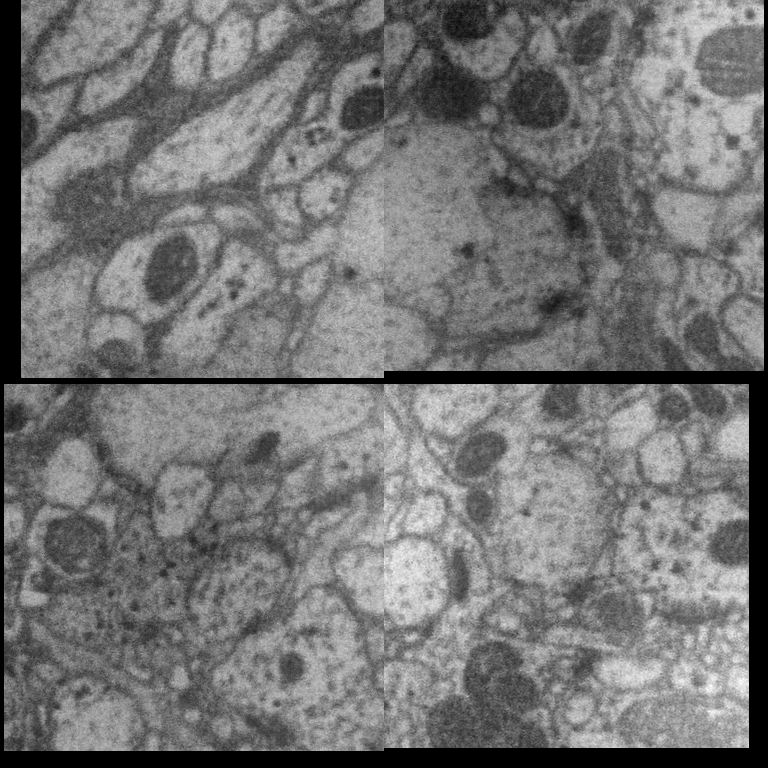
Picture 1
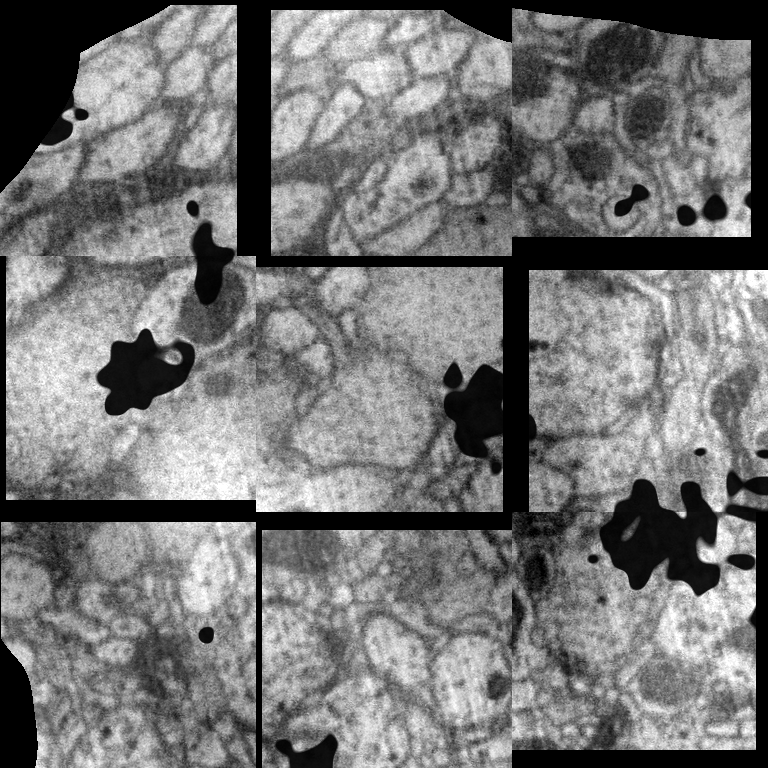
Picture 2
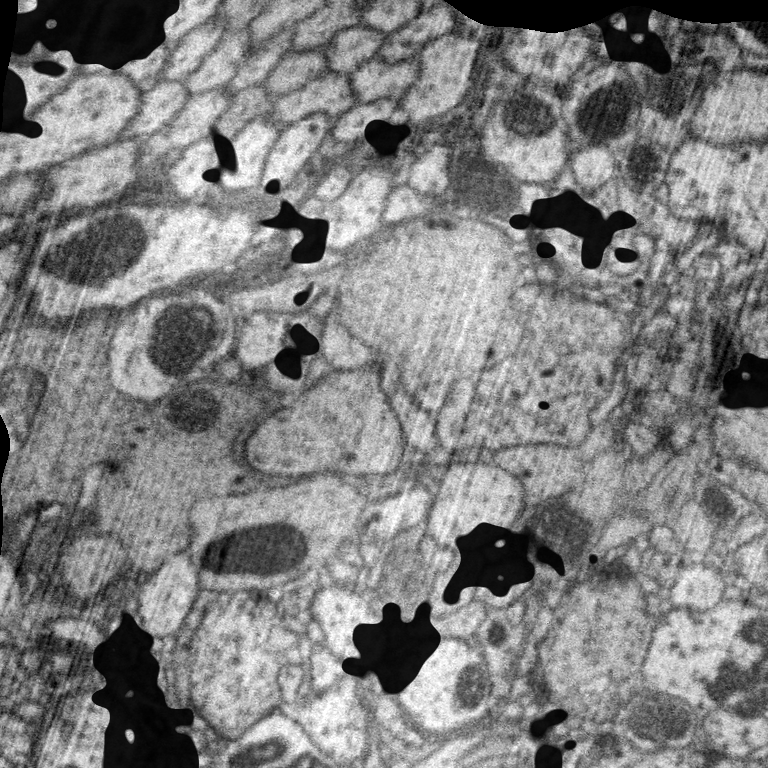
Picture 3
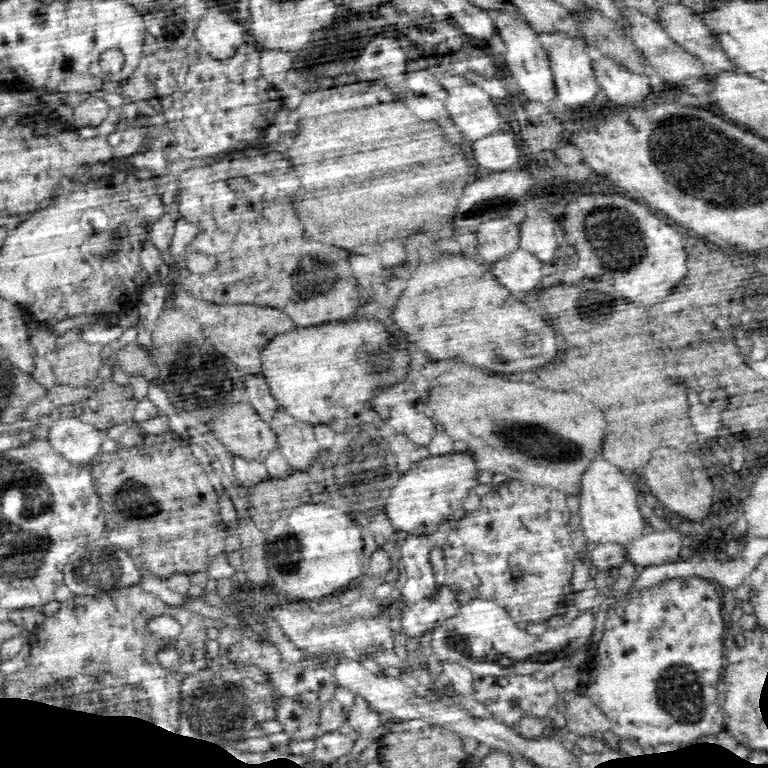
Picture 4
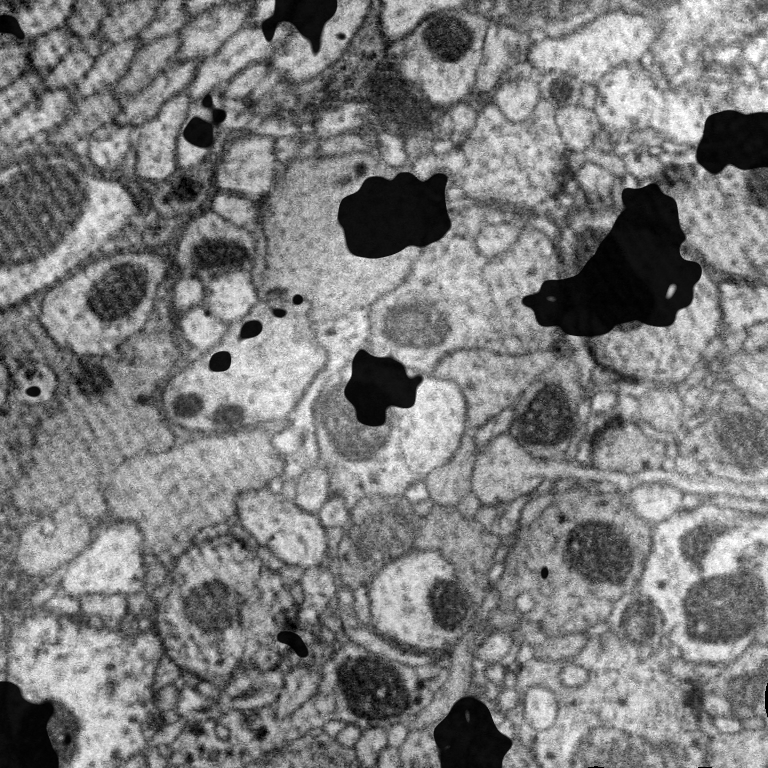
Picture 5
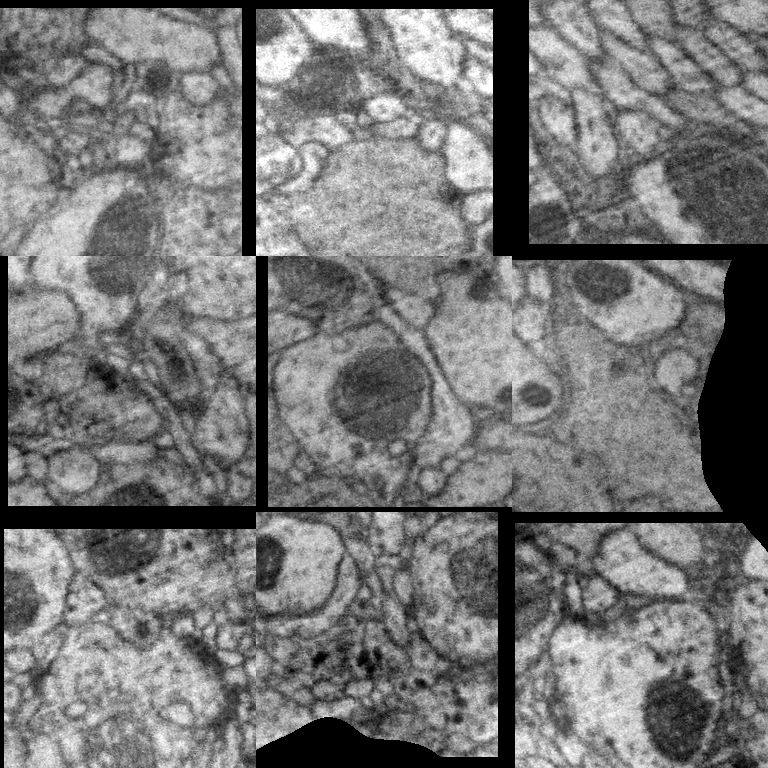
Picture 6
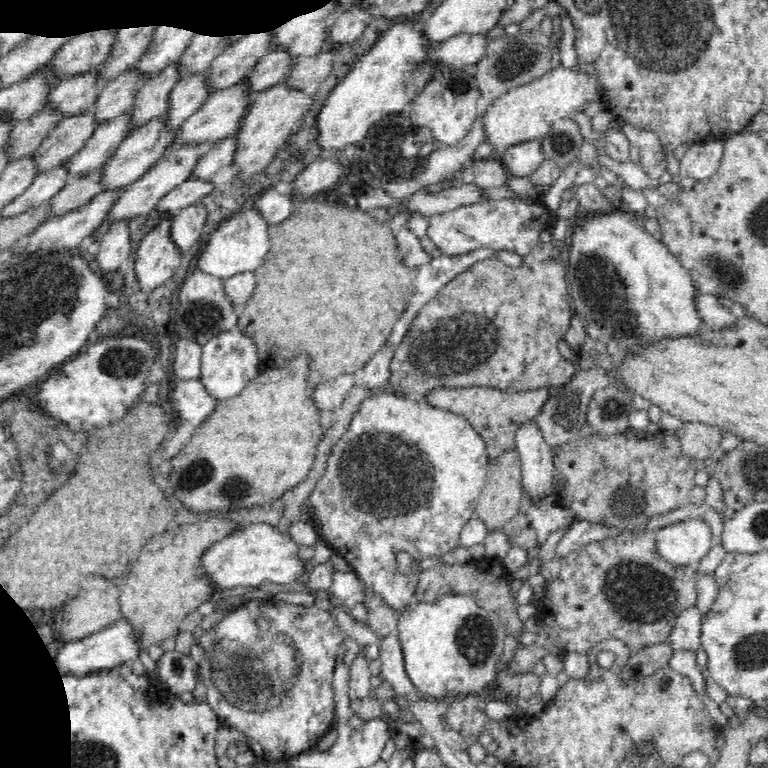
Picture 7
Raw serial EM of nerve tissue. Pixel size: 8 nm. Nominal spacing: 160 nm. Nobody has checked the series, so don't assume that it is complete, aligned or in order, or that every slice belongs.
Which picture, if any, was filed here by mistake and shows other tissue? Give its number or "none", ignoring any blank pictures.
none

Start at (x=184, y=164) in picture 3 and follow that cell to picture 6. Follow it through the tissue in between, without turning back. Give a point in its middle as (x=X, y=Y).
(x=641, y=132)

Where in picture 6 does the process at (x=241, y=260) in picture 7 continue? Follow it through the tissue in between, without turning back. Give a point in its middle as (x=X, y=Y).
(x=470, y=164)

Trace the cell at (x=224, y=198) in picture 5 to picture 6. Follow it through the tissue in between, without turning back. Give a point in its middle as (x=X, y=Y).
(x=474, y=205)

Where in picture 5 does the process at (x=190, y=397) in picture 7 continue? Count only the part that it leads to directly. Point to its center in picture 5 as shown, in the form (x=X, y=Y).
(x=200, y=326)

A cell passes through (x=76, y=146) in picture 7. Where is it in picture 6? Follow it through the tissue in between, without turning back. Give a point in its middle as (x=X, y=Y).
(x=652, y=14)

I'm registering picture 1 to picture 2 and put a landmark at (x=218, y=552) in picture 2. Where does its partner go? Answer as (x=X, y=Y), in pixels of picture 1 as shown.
(x=171, y=482)

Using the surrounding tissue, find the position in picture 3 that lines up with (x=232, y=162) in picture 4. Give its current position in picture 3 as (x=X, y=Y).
(x=561, y=302)

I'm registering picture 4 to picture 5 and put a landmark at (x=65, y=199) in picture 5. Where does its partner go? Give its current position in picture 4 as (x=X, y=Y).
(x=675, y=151)

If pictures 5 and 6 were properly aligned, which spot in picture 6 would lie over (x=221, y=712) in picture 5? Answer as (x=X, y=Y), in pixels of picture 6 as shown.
(x=478, y=679)

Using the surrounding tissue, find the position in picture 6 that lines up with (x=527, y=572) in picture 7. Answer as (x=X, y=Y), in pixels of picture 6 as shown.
(x=239, y=499)

